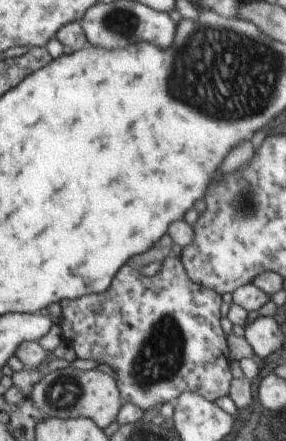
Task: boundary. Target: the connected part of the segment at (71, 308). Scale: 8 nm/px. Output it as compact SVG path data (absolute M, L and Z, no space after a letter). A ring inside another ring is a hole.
M169 256L164 260L160 271L154 276L144 276L139 269L131 268L125 265L123 269L115 275L114 281L111 283L111 287L107 289L104 293L90 294L81 298L68 299L61 301L60 307L62 307L62 336L64 336L64 342L68 344L76 356L80 359L86 360L96 360L100 362L109 372L112 372L114 378L116 378L116 384L118 384L118 390L120 390L120 395L122 396L122 403L134 404L138 408L146 411L148 408L162 405L166 402L174 403L182 394L186 392L196 393L210 402L214 402L216 398L221 398L228 395L230 392L231 381L233 376L229 370L231 359L229 357L230 350L227 344L227 335L222 330L221 326L221 313L220 308L222 306L223 300L221 295L214 290L205 288L204 286L198 286L196 282L192 282L188 278L188 274L182 265L180 259L176 256Z

